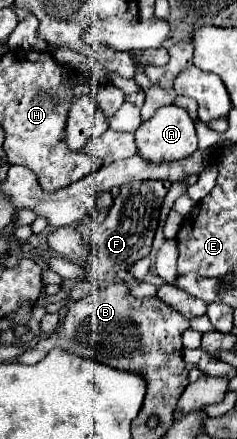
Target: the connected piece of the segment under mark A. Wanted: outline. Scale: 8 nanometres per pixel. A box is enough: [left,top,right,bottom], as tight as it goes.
[135,105,197,163]

